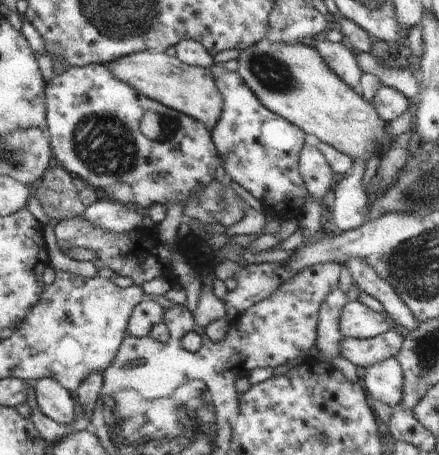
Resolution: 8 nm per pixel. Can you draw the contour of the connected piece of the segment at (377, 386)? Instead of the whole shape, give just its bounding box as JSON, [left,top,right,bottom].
[361,358,403,408]

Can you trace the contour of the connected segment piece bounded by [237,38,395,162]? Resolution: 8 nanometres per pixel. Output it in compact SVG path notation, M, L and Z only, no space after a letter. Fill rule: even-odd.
M265 38L257 44L251 44L245 48L239 58L237 58L237 74L241 80L247 84L247 88L255 94L255 98L271 112L277 116L285 118L293 126L297 126L301 132L315 136L317 140L329 144L331 148L347 154L353 162L363 160L367 162L369 158L383 158L385 152L391 148L395 138L389 138L385 128L387 122L375 112L371 102L367 102L363 96L357 96L353 88L349 88L319 56L319 52L309 44L309 42L299 42L299 44L269 44Z

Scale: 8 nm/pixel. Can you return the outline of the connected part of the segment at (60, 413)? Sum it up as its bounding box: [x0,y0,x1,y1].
[35,378,75,426]

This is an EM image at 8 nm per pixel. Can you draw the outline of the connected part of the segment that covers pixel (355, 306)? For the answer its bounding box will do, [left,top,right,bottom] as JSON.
[339,300,391,340]

